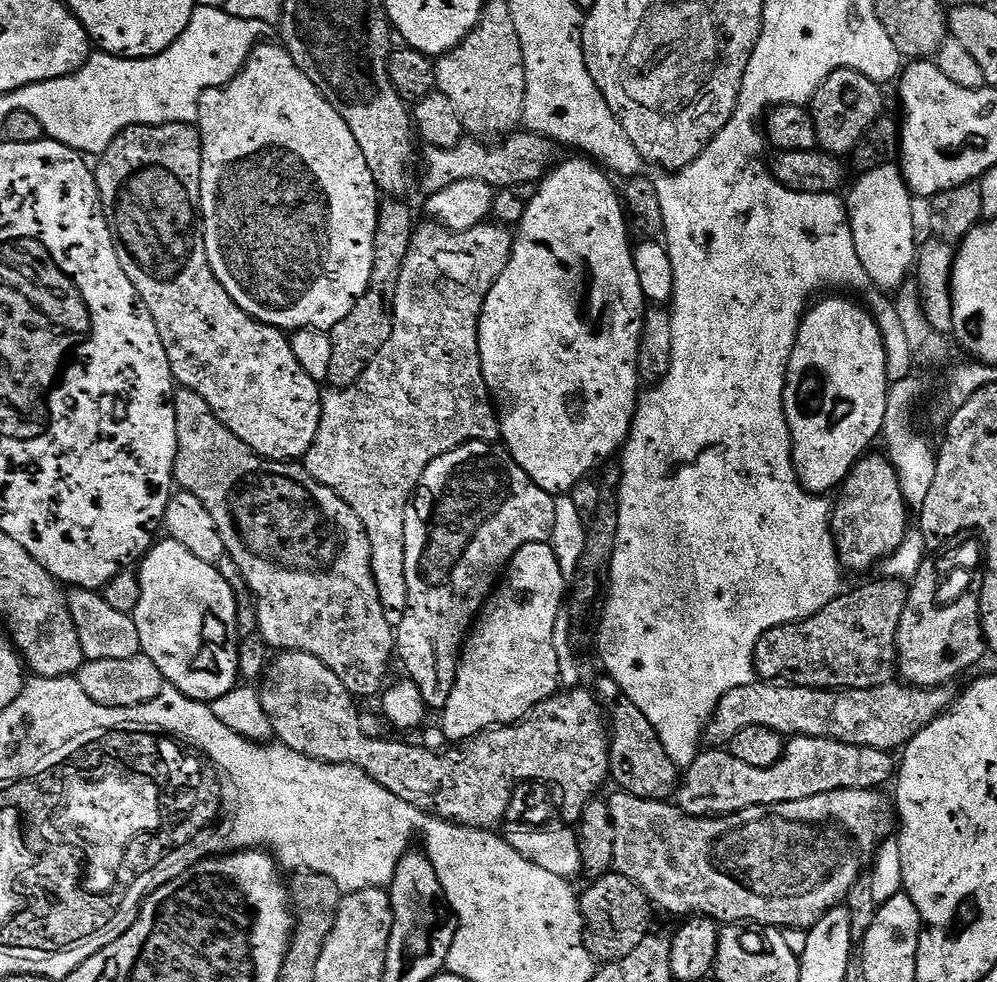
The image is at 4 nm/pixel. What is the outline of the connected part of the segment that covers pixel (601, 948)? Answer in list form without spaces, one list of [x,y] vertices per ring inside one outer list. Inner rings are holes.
[[[615,870],[593,879],[585,892],[579,893],[580,913],[584,916],[584,945],[597,962],[611,962],[626,958],[634,946],[653,931],[654,905],[647,894],[630,878]]]

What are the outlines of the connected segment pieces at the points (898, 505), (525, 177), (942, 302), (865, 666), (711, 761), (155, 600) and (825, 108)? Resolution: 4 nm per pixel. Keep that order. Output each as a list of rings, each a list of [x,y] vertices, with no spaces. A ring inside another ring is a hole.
[[[865,455],[862,466],[844,480],[832,509],[834,552],[852,572],[864,572],[887,560],[902,546],[910,531],[910,509],[904,501],[898,474],[889,459],[872,455]]]
[[[517,130],[499,142],[485,143],[480,138],[465,138],[458,142],[456,149],[428,146],[423,149],[425,193],[431,194],[446,186],[454,186],[456,180],[458,182],[485,180],[496,190],[515,184],[536,184],[543,180],[557,163],[556,151],[558,148],[553,141],[527,130]],[[463,152],[464,169],[456,172],[456,155]]]
[[[896,164],[877,166],[874,170],[863,173],[859,179],[852,189],[847,189],[849,192],[846,203],[850,230],[854,234],[854,246],[866,274],[870,274],[877,289],[895,290],[910,276],[916,253],[920,253],[914,277],[920,284],[921,305],[926,318],[934,326],[934,330],[943,334],[951,333],[953,245],[949,241],[933,238],[917,247],[911,209],[914,194],[908,189],[904,173]]]
[[[895,578],[879,579],[872,580],[845,596],[833,595],[822,606],[822,610],[818,610],[818,614],[810,618],[783,624],[762,634],[756,647],[757,677],[764,682],[790,684],[793,688],[877,688],[893,683],[898,672],[898,626],[906,610],[908,590]]]
[[[809,736],[791,737],[784,745],[780,760],[768,769],[746,766],[734,758],[728,750],[704,750],[696,761],[683,773],[678,784],[674,800],[686,816],[728,816],[732,812],[741,812],[750,806],[770,806],[778,802],[798,802],[798,798],[814,798],[814,794],[826,794],[830,790],[847,788],[879,789],[893,779],[898,764],[893,753],[883,752],[877,748],[863,748],[838,740],[810,738]]]
[[[164,538],[153,543],[138,564],[141,579],[141,598],[134,611],[138,626],[140,650],[162,670],[165,681],[179,690],[181,696],[192,700],[211,702],[222,698],[231,688],[237,687],[239,672],[239,646],[242,637],[240,612],[236,609],[238,595],[219,573],[217,565],[194,558],[186,546],[177,540]]]
[[[840,68],[812,95],[810,111],[814,118],[816,143],[833,156],[847,157],[856,144],[867,136],[877,118],[885,111],[881,85],[856,68]]]

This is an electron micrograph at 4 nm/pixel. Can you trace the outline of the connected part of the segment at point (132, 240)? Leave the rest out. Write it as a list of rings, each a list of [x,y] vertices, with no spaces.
[[[162,124],[162,125],[132,125],[122,130],[104,154],[99,157],[100,165],[95,165],[94,175],[96,189],[100,191],[100,205],[104,208],[104,217],[108,219],[108,228],[112,232],[112,240],[116,244],[118,262],[122,270],[126,270],[126,278],[138,290],[148,314],[154,318],[163,349],[166,350],[167,361],[170,362],[173,379],[184,388],[192,389],[210,406],[210,410],[224,426],[226,426],[240,441],[246,442],[259,456],[268,460],[299,461],[310,450],[320,425],[320,405],[322,403],[322,388],[317,380],[310,378],[306,370],[302,370],[298,358],[294,358],[292,341],[281,329],[270,324],[264,324],[258,319],[247,315],[232,298],[226,294],[225,287],[218,282],[214,270],[206,254],[204,230],[200,218],[200,171],[202,170],[202,142],[200,130],[196,124]]]

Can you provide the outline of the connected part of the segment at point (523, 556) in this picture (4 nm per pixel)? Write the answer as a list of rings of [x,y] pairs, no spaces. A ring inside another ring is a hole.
[[[551,543],[546,544],[527,544],[522,546],[522,550],[518,550],[514,554],[508,566],[502,573],[502,579],[496,584],[494,591],[485,602],[479,616],[475,619],[475,623],[471,627],[471,631],[467,635],[467,639],[463,643],[463,648],[459,653],[459,664],[457,666],[457,676],[451,681],[453,690],[449,692],[448,701],[443,711],[439,713],[440,728],[444,731],[444,736],[448,742],[463,742],[471,740],[473,736],[479,736],[482,732],[487,732],[489,728],[498,728],[505,724],[515,724],[516,721],[524,719],[530,715],[534,708],[543,700],[550,699],[561,687],[559,676],[558,656],[554,652],[553,633],[554,622],[557,621],[558,614],[566,604],[566,583],[562,570],[559,569],[558,558],[552,549]]]

